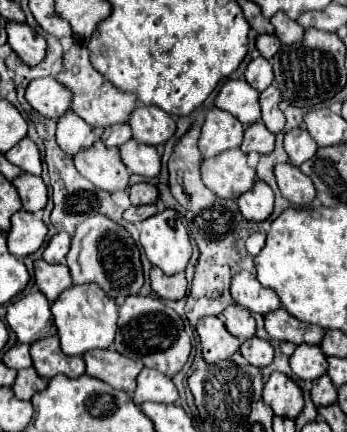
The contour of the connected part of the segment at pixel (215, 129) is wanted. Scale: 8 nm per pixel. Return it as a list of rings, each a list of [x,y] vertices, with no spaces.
[[[212,108],[206,116],[198,140],[200,154],[204,160],[208,160],[216,154],[238,148],[242,144],[242,136],[244,136],[244,126],[240,120],[236,120],[232,114],[220,108]]]

